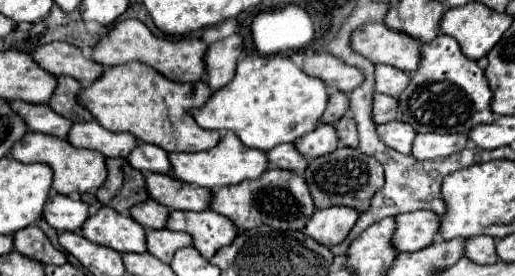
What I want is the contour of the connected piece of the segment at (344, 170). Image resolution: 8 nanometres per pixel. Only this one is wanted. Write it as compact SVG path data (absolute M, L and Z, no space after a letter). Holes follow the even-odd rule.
M333 92L329 96L327 108L325 108L323 116L319 118L319 122L335 124L337 138L343 146L337 148L335 152L327 154L327 156L319 156L317 160L311 160L307 170L305 170L305 182L309 186L311 198L313 198L317 208L349 206L349 208L355 208L359 214L363 214L369 208L373 194L385 182L385 176L383 176L383 168L381 168L381 164L377 164L377 160L373 160L369 156L361 156L361 152L357 152L357 148L355 148L357 146L357 126L353 124L353 118L345 118L345 114L349 112L347 100L349 98L343 92ZM345 146L349 146L349 148L345 148Z

